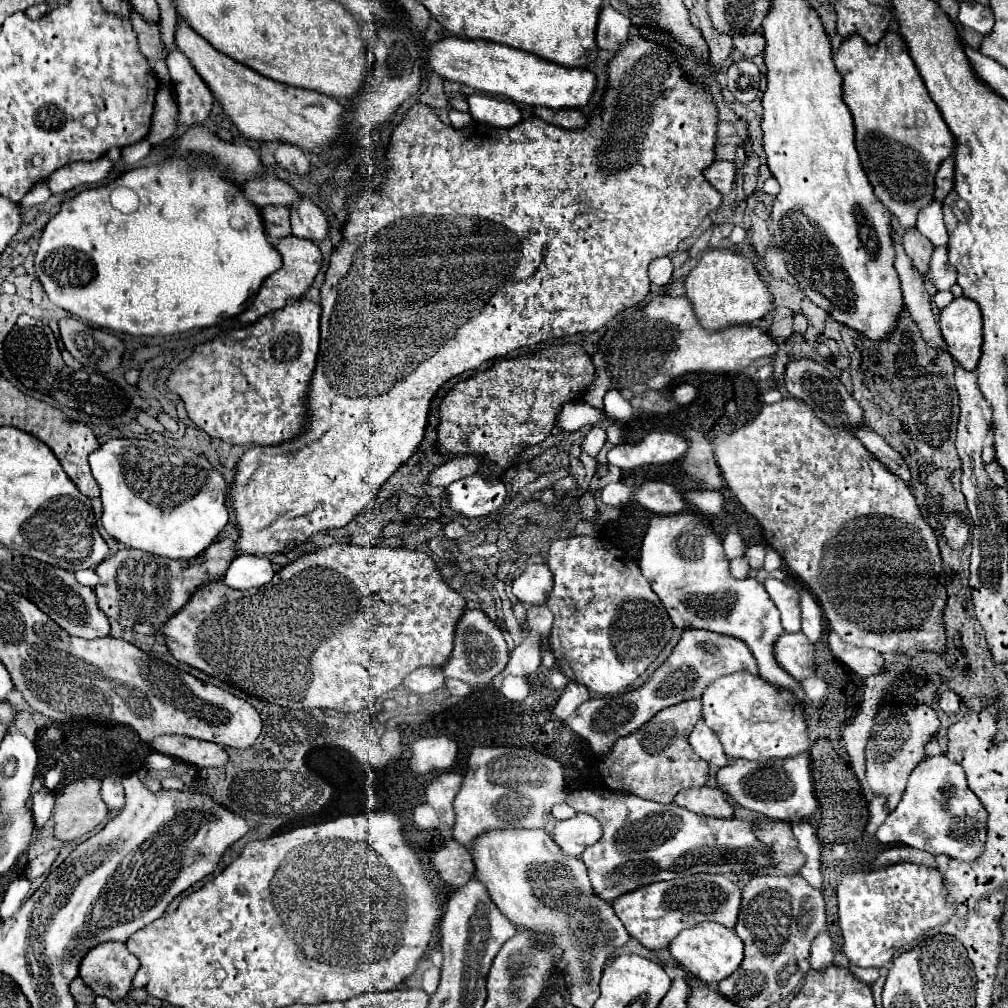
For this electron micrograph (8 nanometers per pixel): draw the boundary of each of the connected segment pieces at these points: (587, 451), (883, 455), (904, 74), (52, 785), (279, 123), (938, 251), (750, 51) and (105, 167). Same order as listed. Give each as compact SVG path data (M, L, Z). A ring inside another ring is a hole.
M592 427L592 429L588 431L588 435L584 437L580 449L582 449L584 455L596 457L598 451L604 447L604 443L606 443L606 431L600 429L600 427Z
M862 427L860 429L854 429L852 431L864 445L870 453L874 453L892 473L896 473L908 487L912 487L912 477L910 477L910 469L906 465L906 461L902 459L902 455L892 449L884 439L880 439L874 431L864 431Z
M888 31L876 45L864 45L860 37L850 37L848 41L842 41L834 55L834 63L842 75L842 95L854 119L856 149L860 153L866 177L874 187L874 195L898 219L900 227L910 229L916 225L918 213L934 201L934 177L940 161L954 153L954 135L944 123L936 103L930 99L906 43L898 33Z
M56 765L56 767L52 767L52 769L44 775L44 787L46 787L48 791L54 791L54 789L58 787L58 783L64 779L64 775L66 775L66 765Z
M178 21L176 47L192 61L194 69L208 83L214 97L222 103L224 113L232 119L242 135L258 141L286 141L314 155L320 155L340 137L344 107L334 97L300 87L288 87L258 75L250 67L216 51L184 21Z
M936 247L930 261L930 271L926 277L938 291L950 291L950 287L956 283L956 267L948 261L948 249Z
M750 33L750 35L736 35L734 37L734 47L744 55L744 57L754 57L764 51L764 37L760 33Z
M102 157L100 161L92 161L92 163L80 163L80 165L72 163L52 173L46 179L46 185L50 187L52 195L56 195L56 193L70 191L74 187L80 187L80 185L102 181L110 173L110 169L112 169L112 163L106 157Z

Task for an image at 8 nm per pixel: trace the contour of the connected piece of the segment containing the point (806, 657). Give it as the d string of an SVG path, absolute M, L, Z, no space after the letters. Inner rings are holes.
M782 633L776 641L776 659L796 681L814 673L814 643L804 633Z

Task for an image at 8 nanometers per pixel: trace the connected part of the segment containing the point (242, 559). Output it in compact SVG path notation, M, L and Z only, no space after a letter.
M238 555L228 567L224 575L224 583L230 589L244 591L250 587L262 587L270 583L272 577L274 577L274 569L268 559L256 555Z

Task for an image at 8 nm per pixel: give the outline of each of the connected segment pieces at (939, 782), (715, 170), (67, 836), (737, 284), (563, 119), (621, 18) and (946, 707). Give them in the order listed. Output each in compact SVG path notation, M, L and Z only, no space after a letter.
M946 755L930 757L928 761L920 763L908 777L906 791L902 795L900 805L888 815L884 825L878 827L876 837L882 843L902 843L920 851L926 851L930 855L946 855L952 859L960 861L976 861L980 853L984 853L984 843L986 843L986 821L988 821L988 811L984 809L982 801L970 791L966 785L966 775L958 763L948 761Z
M714 161L708 169L706 169L706 179L722 193L730 193L736 185L738 179L738 167L734 161Z
M80 779L56 797L54 835L62 841L74 841L94 831L108 819L108 805L100 797L100 779Z
M732 249L706 251L686 277L686 295L692 301L700 323L710 331L718 331L734 323L754 323L774 307L772 287L764 277L760 277L748 257Z
M556 111L554 115L554 125L558 127L566 127L566 129L576 129L576 127L582 127L586 121L586 117L580 113L580 111Z
M604 5L596 27L598 47L606 51L616 51L620 43L628 39L628 29L630 29L630 19L620 11L616 11L612 5Z
M950 689L944 691L942 697L940 697L940 709L944 713L956 713L958 707L960 707L960 695L954 693L954 691L950 691Z

